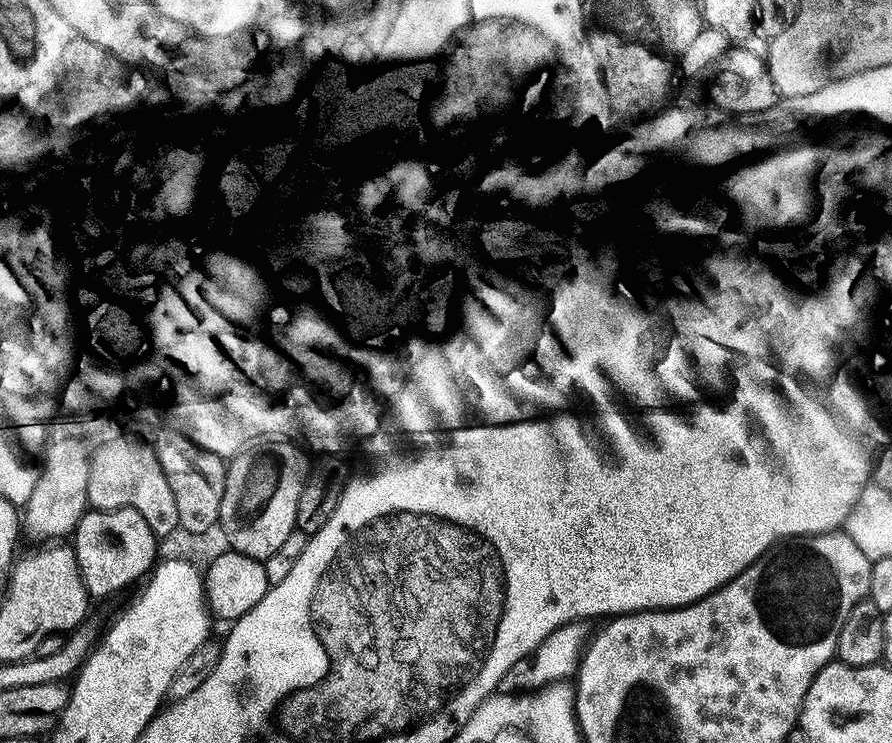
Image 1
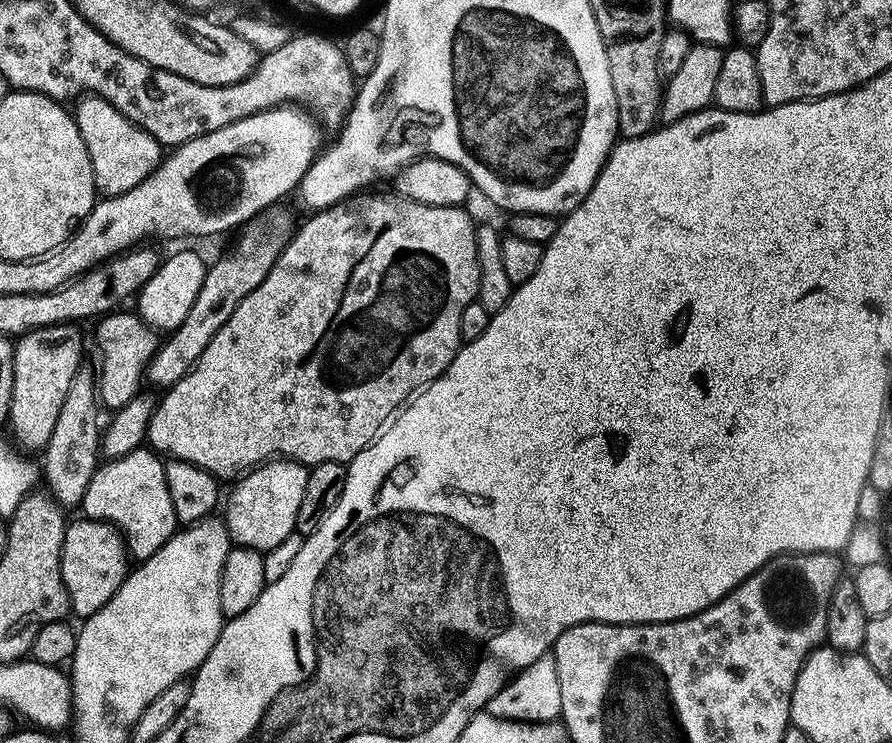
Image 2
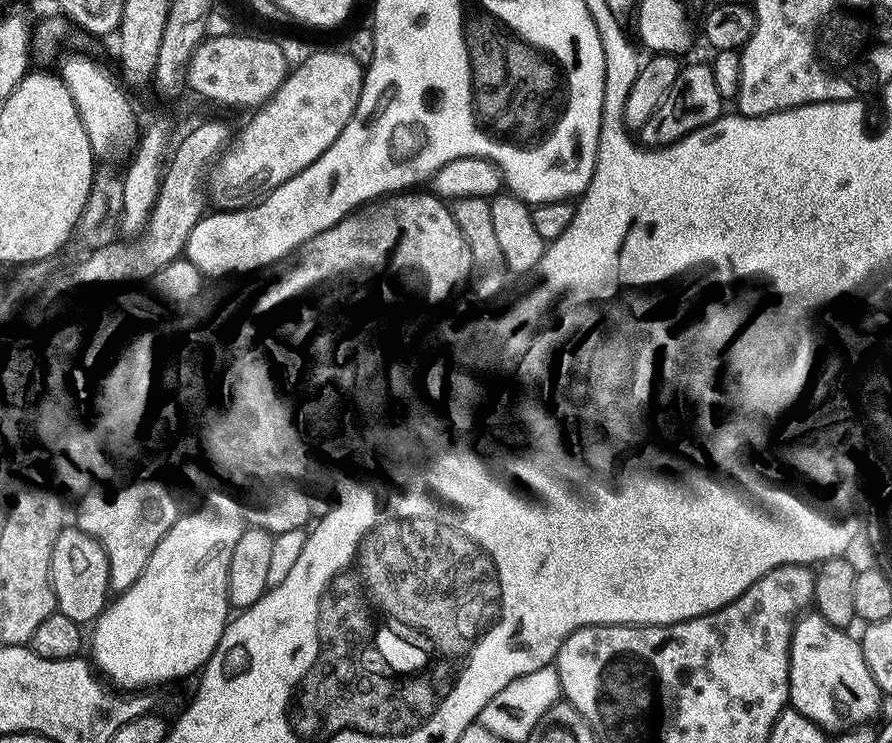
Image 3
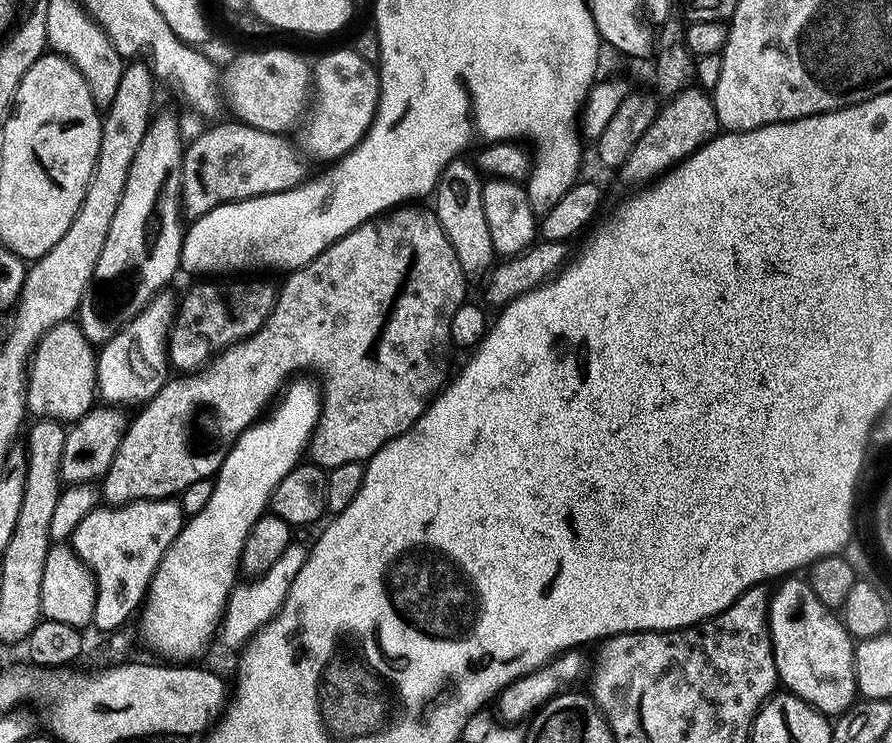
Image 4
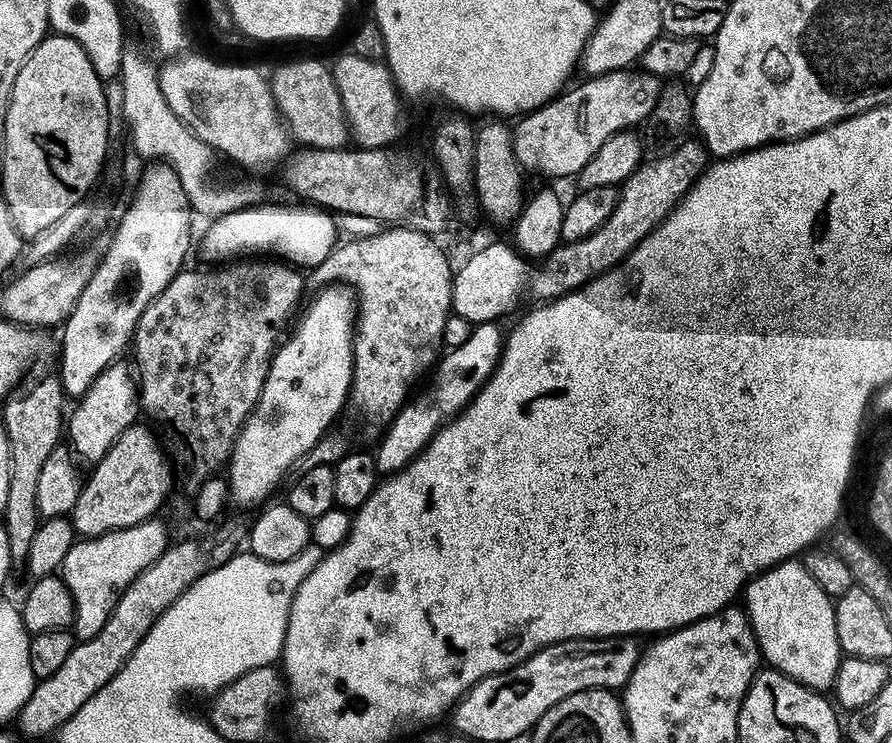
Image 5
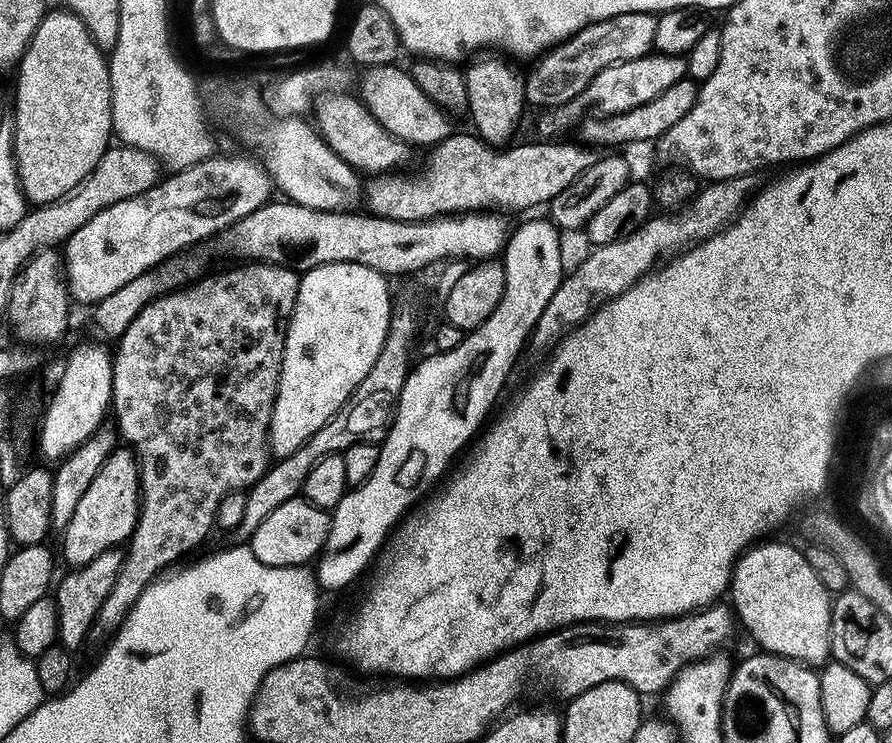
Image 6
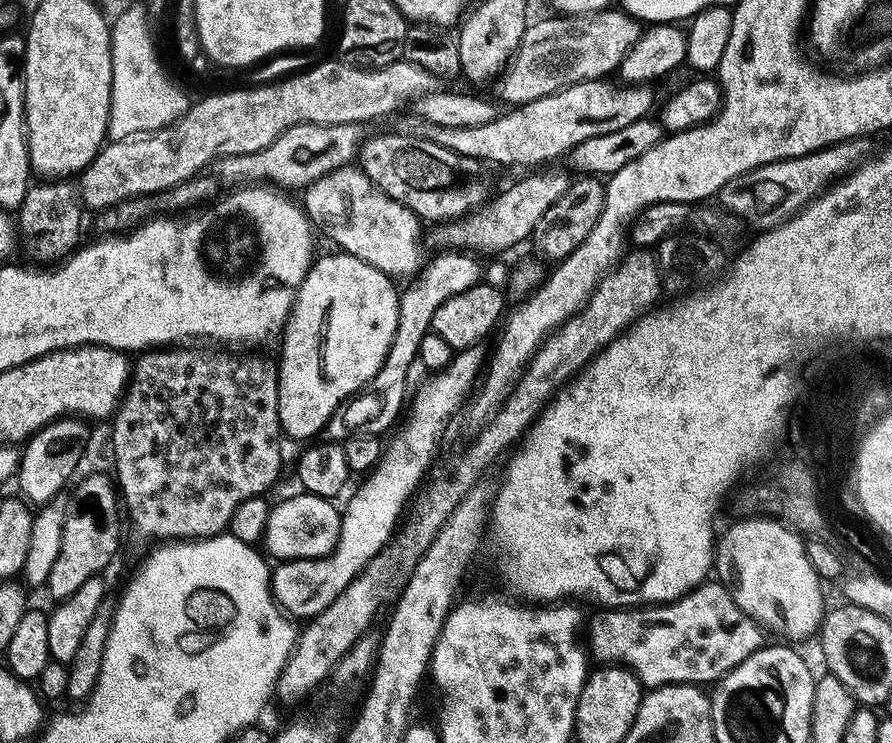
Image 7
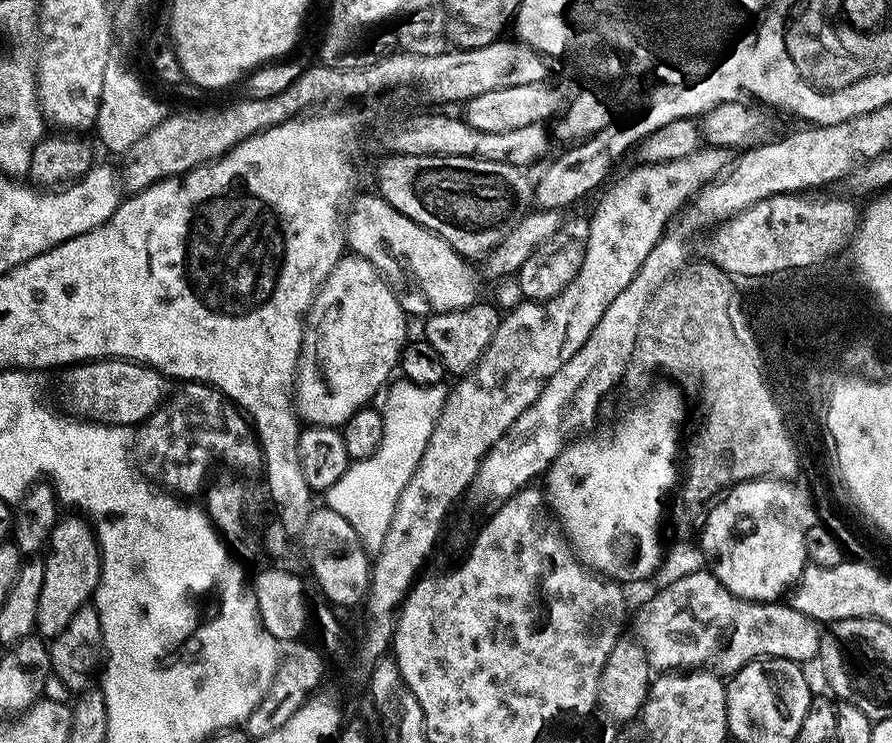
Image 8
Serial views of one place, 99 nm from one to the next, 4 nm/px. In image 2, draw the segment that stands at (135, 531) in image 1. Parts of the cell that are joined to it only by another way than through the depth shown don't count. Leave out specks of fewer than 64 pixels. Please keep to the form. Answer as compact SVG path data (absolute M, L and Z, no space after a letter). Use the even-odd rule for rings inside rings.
M79 519L73 524L71 521L64 529L60 569L69 609L73 613L77 612L80 618L87 618L102 610L102 606L114 598L129 574L130 557L124 538L114 525L101 520Z

